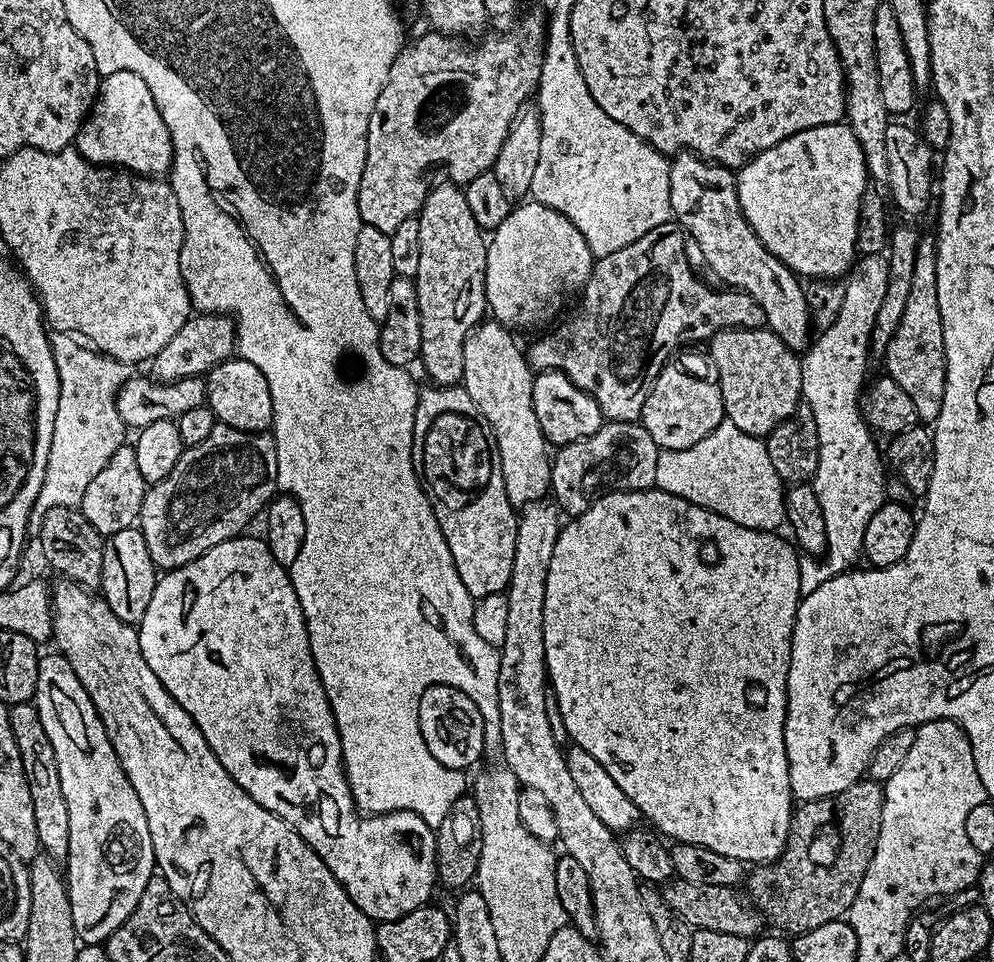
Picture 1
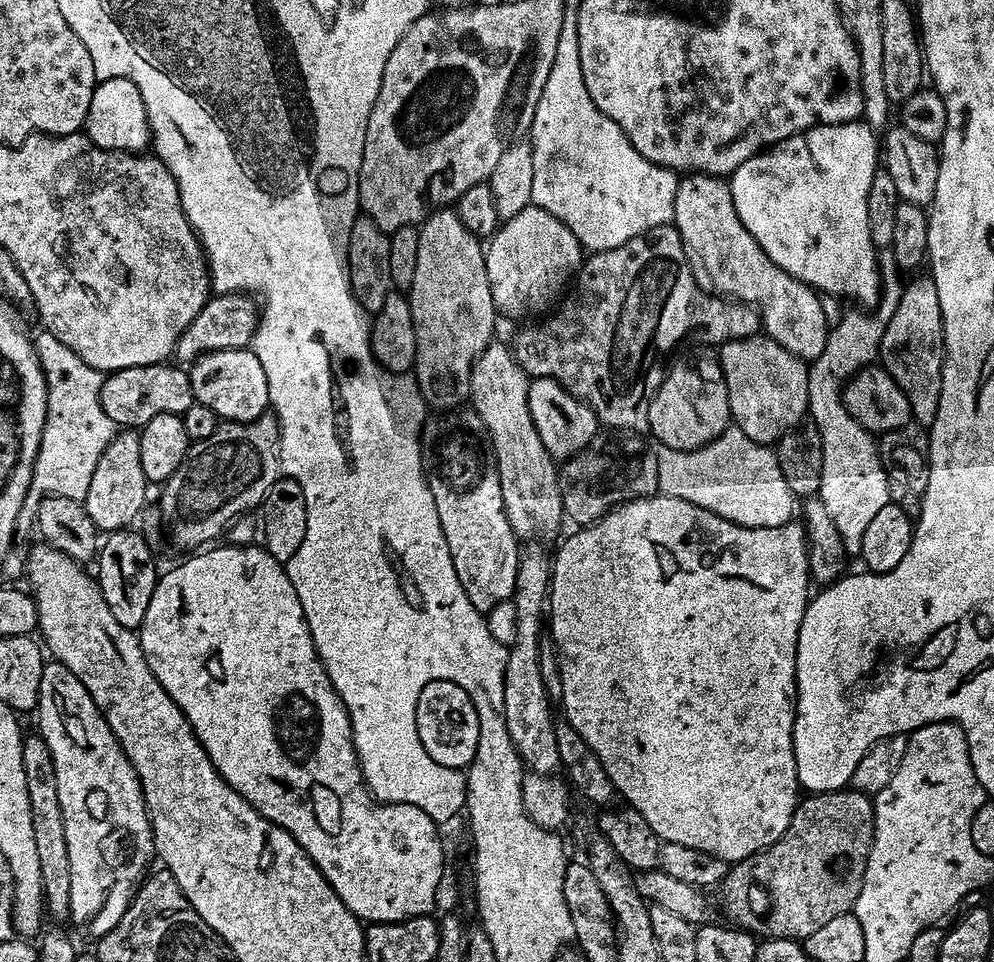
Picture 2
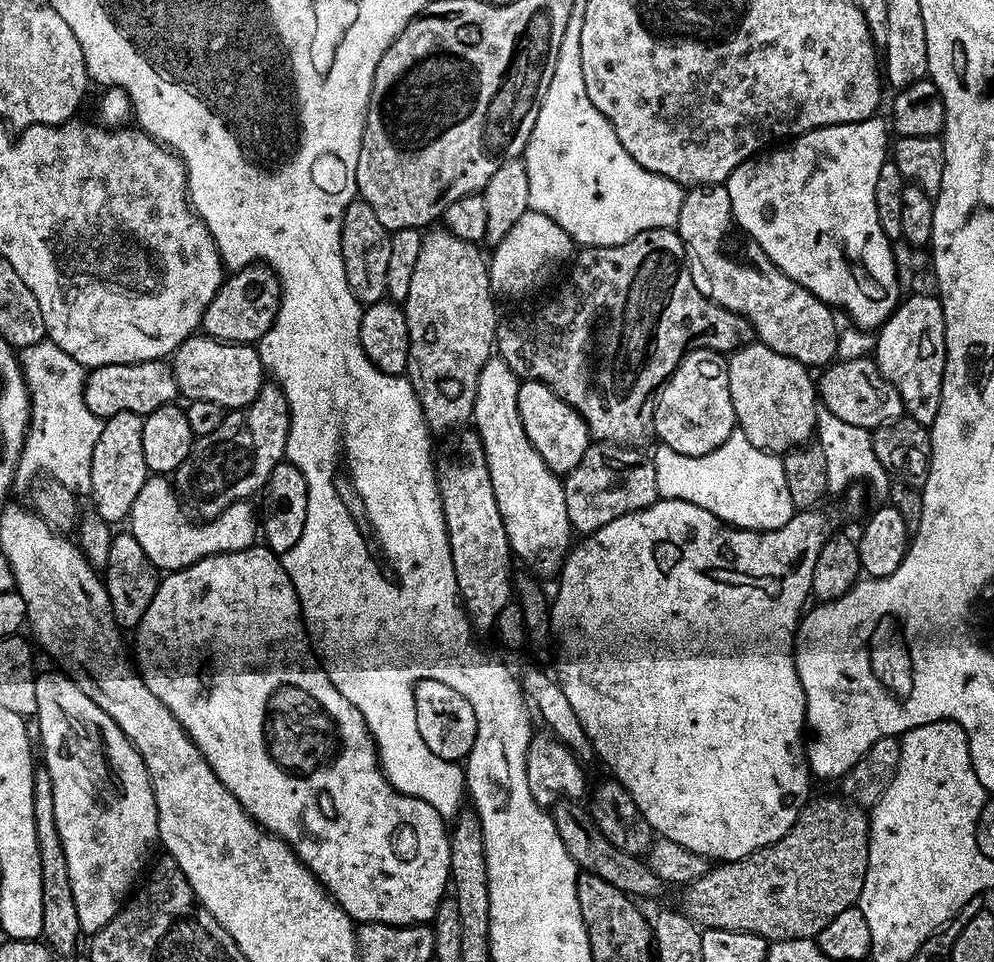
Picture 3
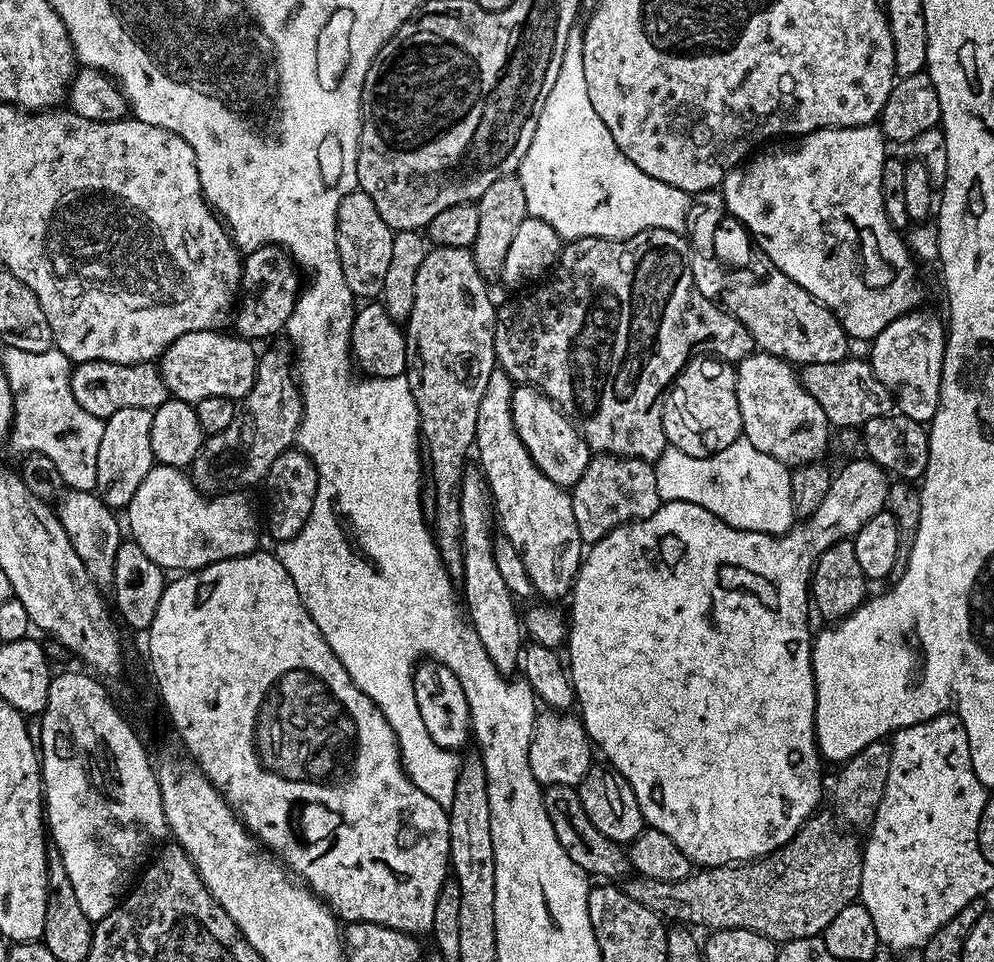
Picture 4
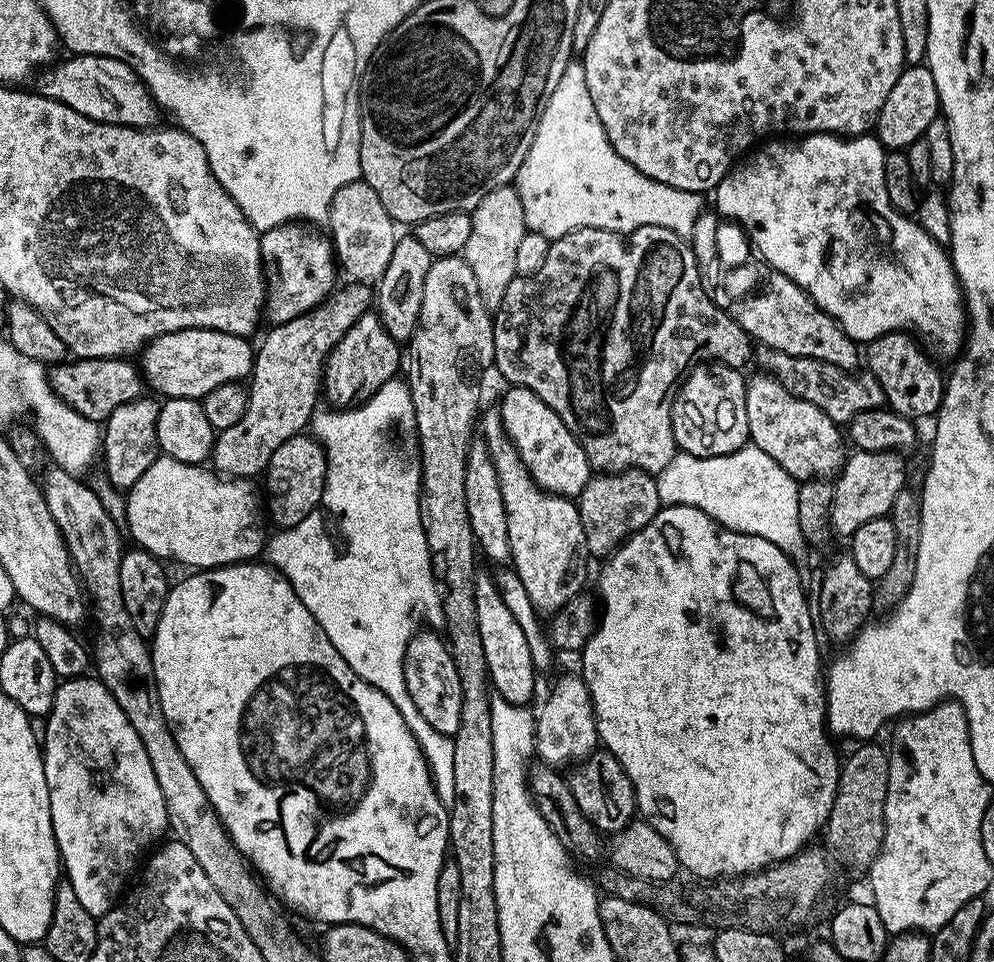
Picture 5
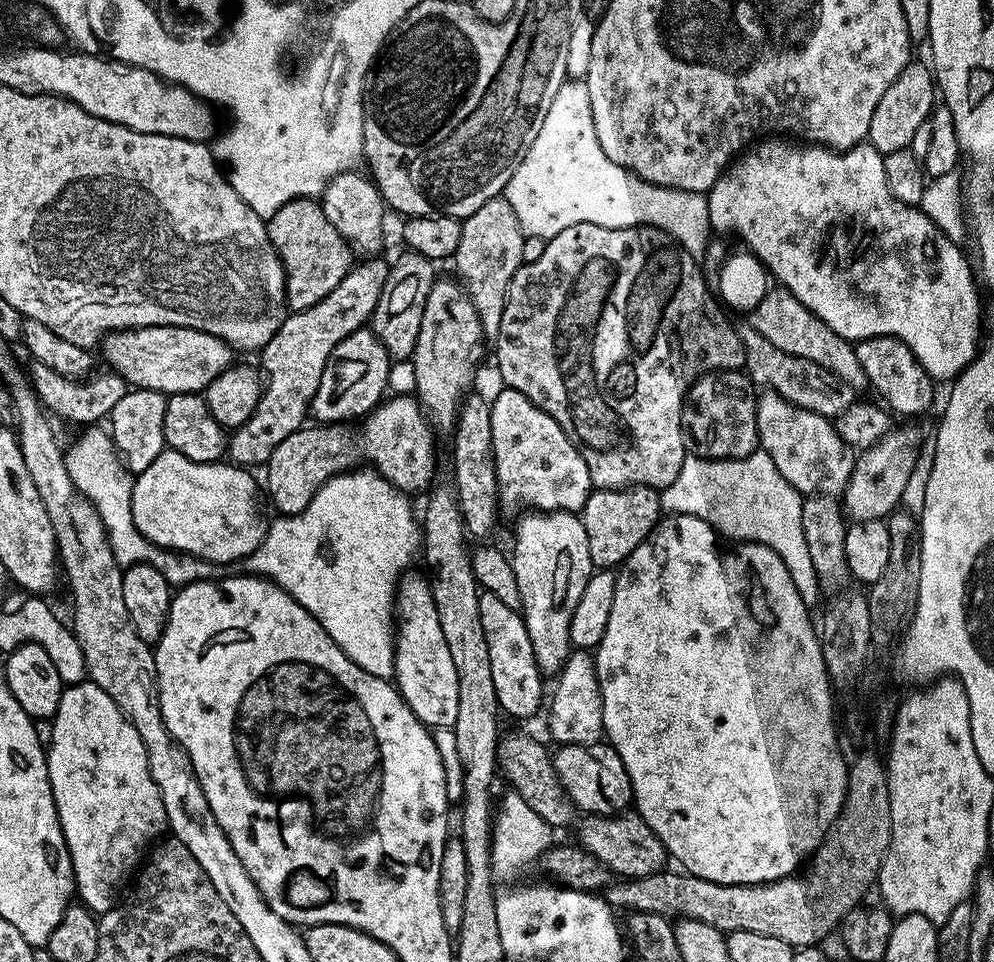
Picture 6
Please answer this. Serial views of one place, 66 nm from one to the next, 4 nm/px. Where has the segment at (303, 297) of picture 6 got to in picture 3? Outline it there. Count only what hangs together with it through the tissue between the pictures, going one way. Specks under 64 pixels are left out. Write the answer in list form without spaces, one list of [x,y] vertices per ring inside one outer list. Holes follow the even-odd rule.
[[[263,263],[249,264],[247,268],[233,271],[225,279],[210,306],[206,306],[206,314],[200,323],[203,335],[224,344],[255,345],[268,333],[278,314],[280,289],[279,276]]]

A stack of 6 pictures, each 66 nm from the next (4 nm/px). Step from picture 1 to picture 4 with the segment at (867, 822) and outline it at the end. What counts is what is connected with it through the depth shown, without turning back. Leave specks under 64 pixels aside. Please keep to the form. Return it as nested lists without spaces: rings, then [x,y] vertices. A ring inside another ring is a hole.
[[[824,810],[817,811],[796,831],[790,842],[770,854],[759,856],[757,860],[723,864],[717,868],[700,868],[673,884],[632,874],[623,881],[623,890],[627,896],[634,898],[634,902],[642,902],[646,910],[654,910],[654,914],[665,921],[675,922],[680,926],[708,928],[707,930],[754,930],[774,942],[820,936],[826,926],[834,922],[838,910],[857,903],[862,886],[864,854],[861,841],[856,841],[851,836],[853,833],[845,830],[841,821],[835,815],[832,816],[827,816]]]

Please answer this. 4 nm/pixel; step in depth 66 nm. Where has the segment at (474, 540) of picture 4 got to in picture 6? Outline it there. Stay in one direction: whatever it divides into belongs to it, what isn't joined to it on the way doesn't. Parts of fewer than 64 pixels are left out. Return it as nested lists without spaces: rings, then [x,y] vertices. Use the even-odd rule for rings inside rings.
[[[489,592],[480,597],[480,613],[482,630],[486,630],[486,646],[490,646],[490,674],[494,674],[494,694],[500,703],[500,711],[524,720],[546,704],[545,677],[534,658],[534,646],[530,642],[526,622],[517,609],[505,606]]]

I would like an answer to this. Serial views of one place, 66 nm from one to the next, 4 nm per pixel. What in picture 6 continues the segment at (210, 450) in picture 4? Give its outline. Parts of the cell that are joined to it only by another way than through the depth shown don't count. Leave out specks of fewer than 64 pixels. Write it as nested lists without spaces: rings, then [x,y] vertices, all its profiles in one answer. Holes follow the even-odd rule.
[[[368,258],[357,263],[346,274],[346,278],[342,278],[342,282],[338,282],[338,286],[334,286],[334,290],[330,290],[326,298],[322,298],[322,302],[301,312],[285,315],[274,338],[266,342],[259,353],[260,360],[264,363],[262,372],[266,377],[260,393],[260,404],[252,417],[231,433],[226,444],[227,455],[237,465],[267,465],[278,442],[282,442],[282,438],[290,438],[290,434],[305,427],[312,399],[318,390],[318,382],[322,382],[322,374],[332,357],[334,346],[338,346],[338,342],[342,342],[359,328],[365,327],[378,306],[378,298],[384,292],[390,267],[389,261],[380,259]]]

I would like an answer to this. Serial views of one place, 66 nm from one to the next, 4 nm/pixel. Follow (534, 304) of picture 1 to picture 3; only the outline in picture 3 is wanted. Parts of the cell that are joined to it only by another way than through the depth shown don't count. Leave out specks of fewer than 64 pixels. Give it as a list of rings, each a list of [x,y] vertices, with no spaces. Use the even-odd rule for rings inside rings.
[[[529,210],[514,222],[514,226],[510,226],[510,234],[506,234],[506,238],[495,244],[491,251],[488,282],[493,293],[497,297],[524,296],[542,287],[560,267],[563,269],[573,259],[574,241],[562,226],[558,226],[558,222],[554,222],[554,218]]]

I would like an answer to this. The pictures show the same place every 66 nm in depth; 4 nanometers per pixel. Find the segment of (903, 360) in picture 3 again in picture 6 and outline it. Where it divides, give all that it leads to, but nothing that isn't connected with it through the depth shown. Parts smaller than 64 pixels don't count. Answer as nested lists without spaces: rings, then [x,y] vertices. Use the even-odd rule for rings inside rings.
[[[871,336],[868,340],[859,341],[855,349],[858,362],[862,362],[862,370],[866,370],[871,391],[876,391],[881,396],[879,399],[897,417],[916,416],[931,406],[934,381],[902,341],[895,340],[893,336]]]

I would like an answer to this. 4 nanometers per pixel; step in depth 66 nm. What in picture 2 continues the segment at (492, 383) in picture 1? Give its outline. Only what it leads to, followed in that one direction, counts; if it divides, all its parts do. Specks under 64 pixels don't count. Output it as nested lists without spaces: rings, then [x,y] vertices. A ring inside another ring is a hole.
[[[493,342],[482,350],[474,362],[470,378],[470,404],[482,418],[492,440],[506,518],[510,518],[510,526],[524,542],[535,541],[535,536],[554,531],[564,516],[557,461],[553,460],[546,446],[542,446],[542,438],[538,438],[538,430],[534,430],[534,420],[530,418],[529,379],[513,358],[511,347],[499,342]]]

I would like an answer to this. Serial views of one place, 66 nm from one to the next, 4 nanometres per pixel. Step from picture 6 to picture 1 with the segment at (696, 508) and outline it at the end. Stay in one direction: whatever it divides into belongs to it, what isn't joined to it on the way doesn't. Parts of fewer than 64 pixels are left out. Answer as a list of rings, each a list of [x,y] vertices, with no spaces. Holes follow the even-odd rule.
[[[727,418],[720,423],[702,442],[690,446],[686,450],[673,452],[661,450],[658,454],[658,467],[654,469],[655,487],[662,492],[669,492],[692,504],[702,506],[711,512],[730,518],[730,522],[738,522],[738,526],[746,526],[763,532],[776,532],[779,524],[785,523],[784,494],[786,485],[781,480],[778,470],[774,470],[774,462],[770,462],[767,443],[759,436],[751,436]]]

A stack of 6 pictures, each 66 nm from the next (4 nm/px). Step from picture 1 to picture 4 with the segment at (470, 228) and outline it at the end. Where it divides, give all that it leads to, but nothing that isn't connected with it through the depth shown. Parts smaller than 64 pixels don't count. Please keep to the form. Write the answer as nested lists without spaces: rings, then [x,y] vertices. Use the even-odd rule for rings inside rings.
[[[432,246],[418,266],[418,278],[414,278],[414,310],[410,310],[406,321],[406,375],[414,402],[420,415],[422,448],[426,453],[426,483],[422,488],[425,509],[430,510],[430,527],[436,537],[442,562],[448,577],[454,582],[462,581],[462,510],[460,509],[460,483],[469,463],[468,452],[473,451],[478,426],[478,405],[482,394],[486,394],[486,382],[490,374],[497,371],[494,350],[497,305],[492,304],[486,278],[478,270],[471,251],[454,246]]]

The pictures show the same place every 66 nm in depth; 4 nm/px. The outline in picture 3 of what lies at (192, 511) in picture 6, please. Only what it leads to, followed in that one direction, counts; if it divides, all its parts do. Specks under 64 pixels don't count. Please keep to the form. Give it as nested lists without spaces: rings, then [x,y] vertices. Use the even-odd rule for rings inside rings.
[[[154,474],[143,484],[131,506],[128,530],[157,571],[167,574],[186,569],[204,557],[236,553],[253,547],[260,534],[260,522],[257,511],[255,514],[250,505],[249,501],[240,501],[210,521],[184,522],[183,507],[175,487],[167,477]]]

